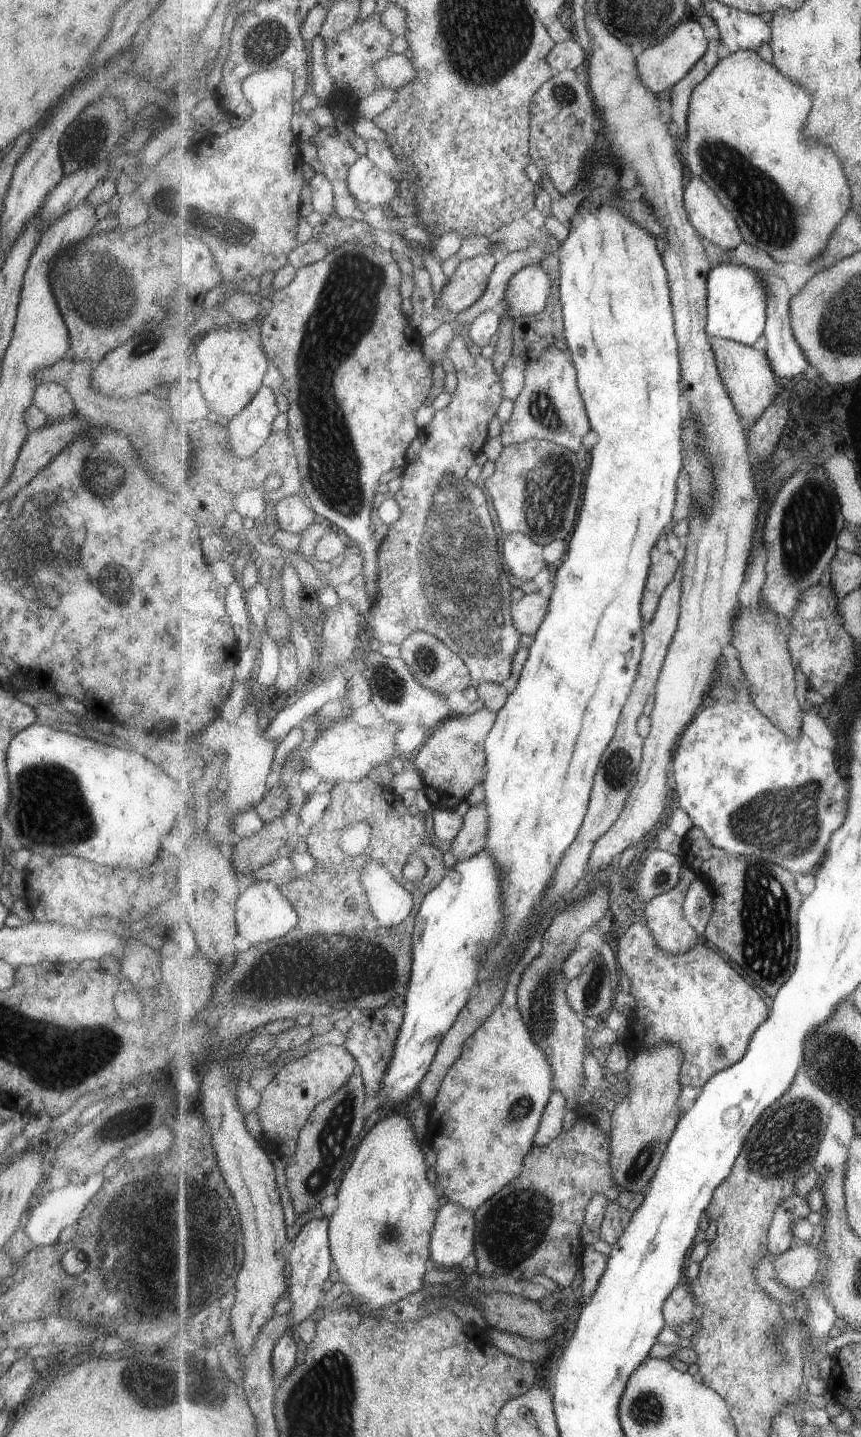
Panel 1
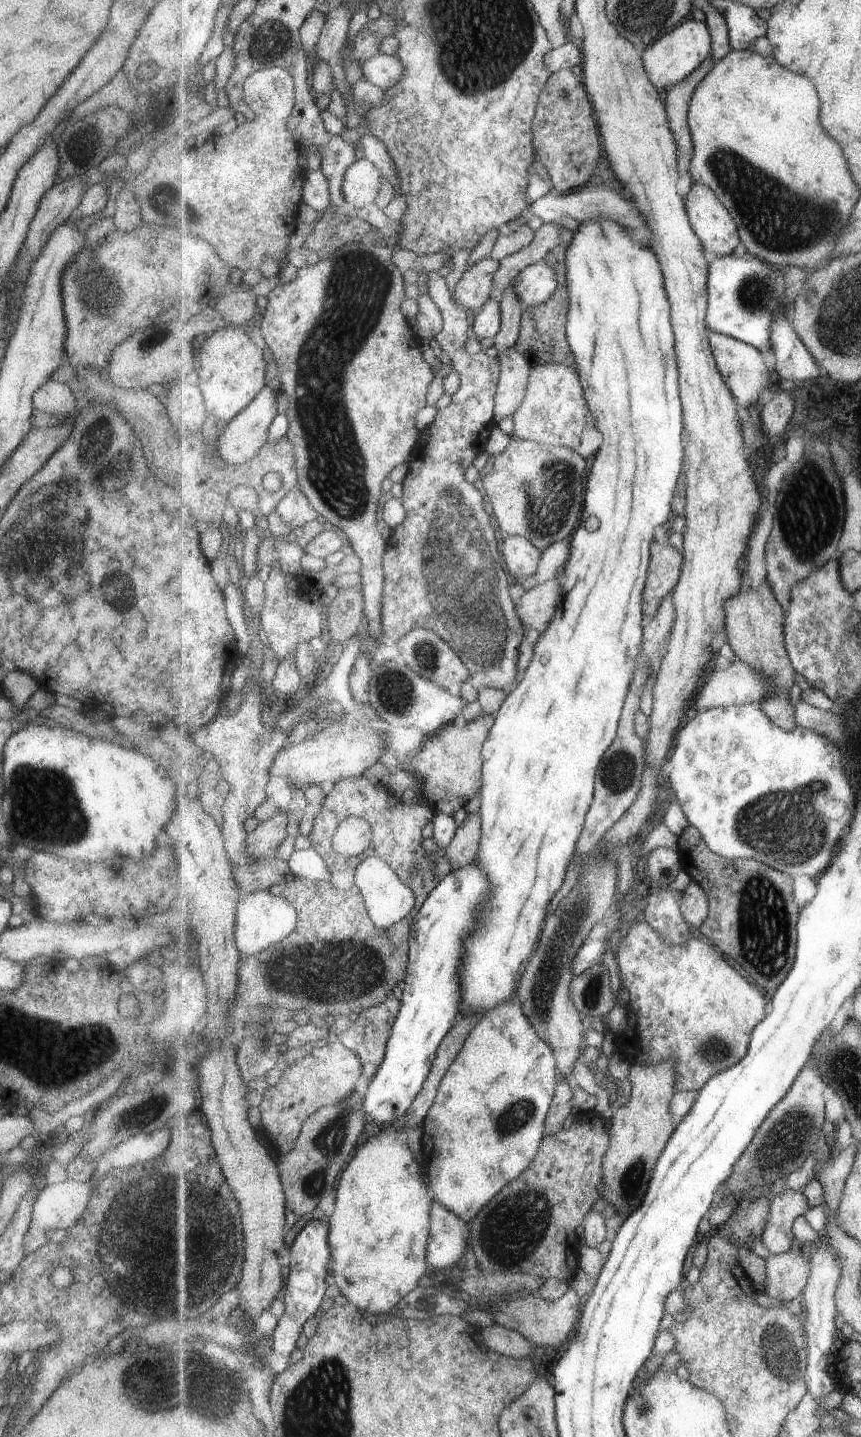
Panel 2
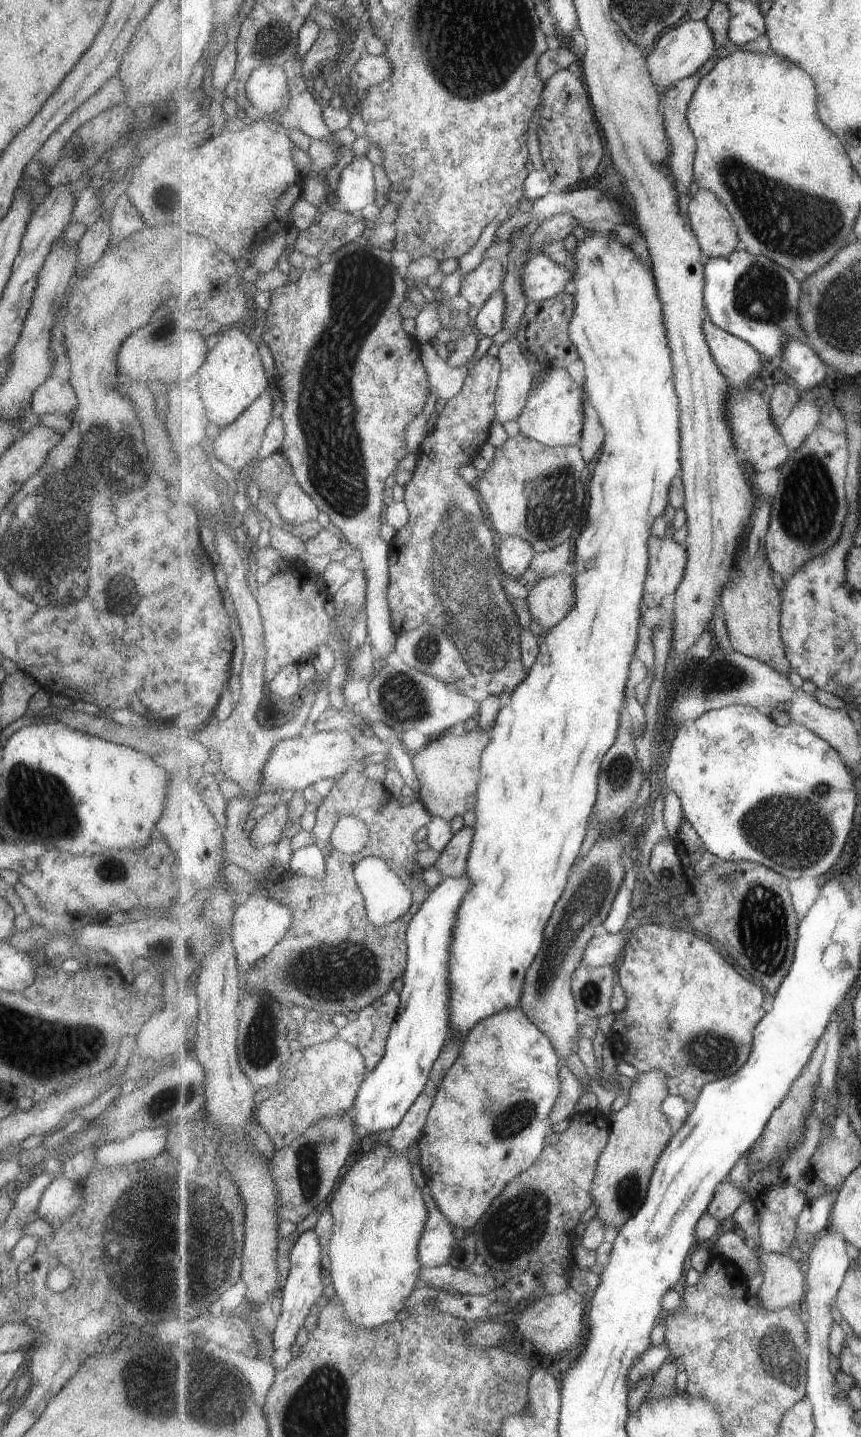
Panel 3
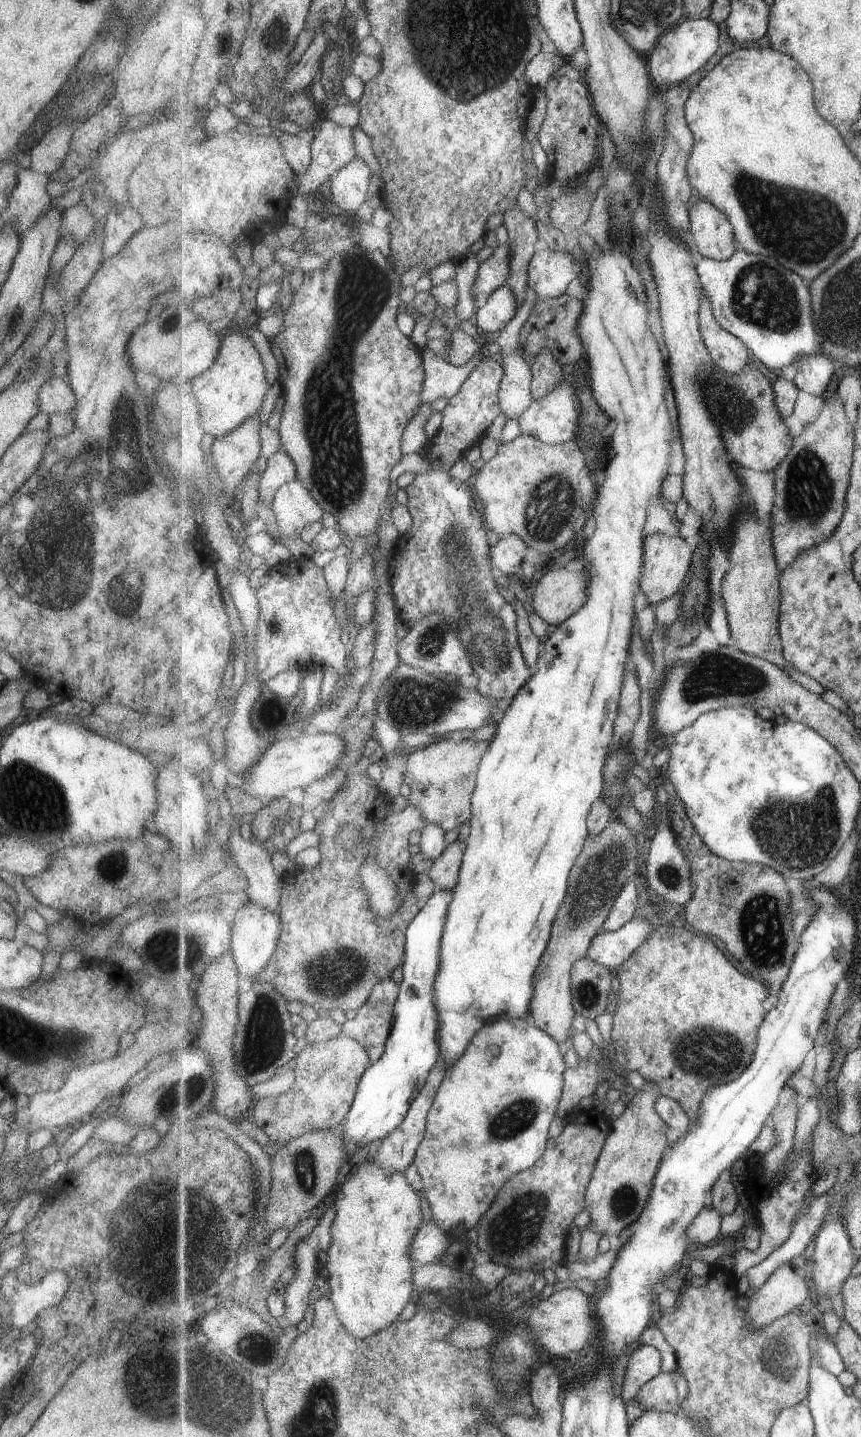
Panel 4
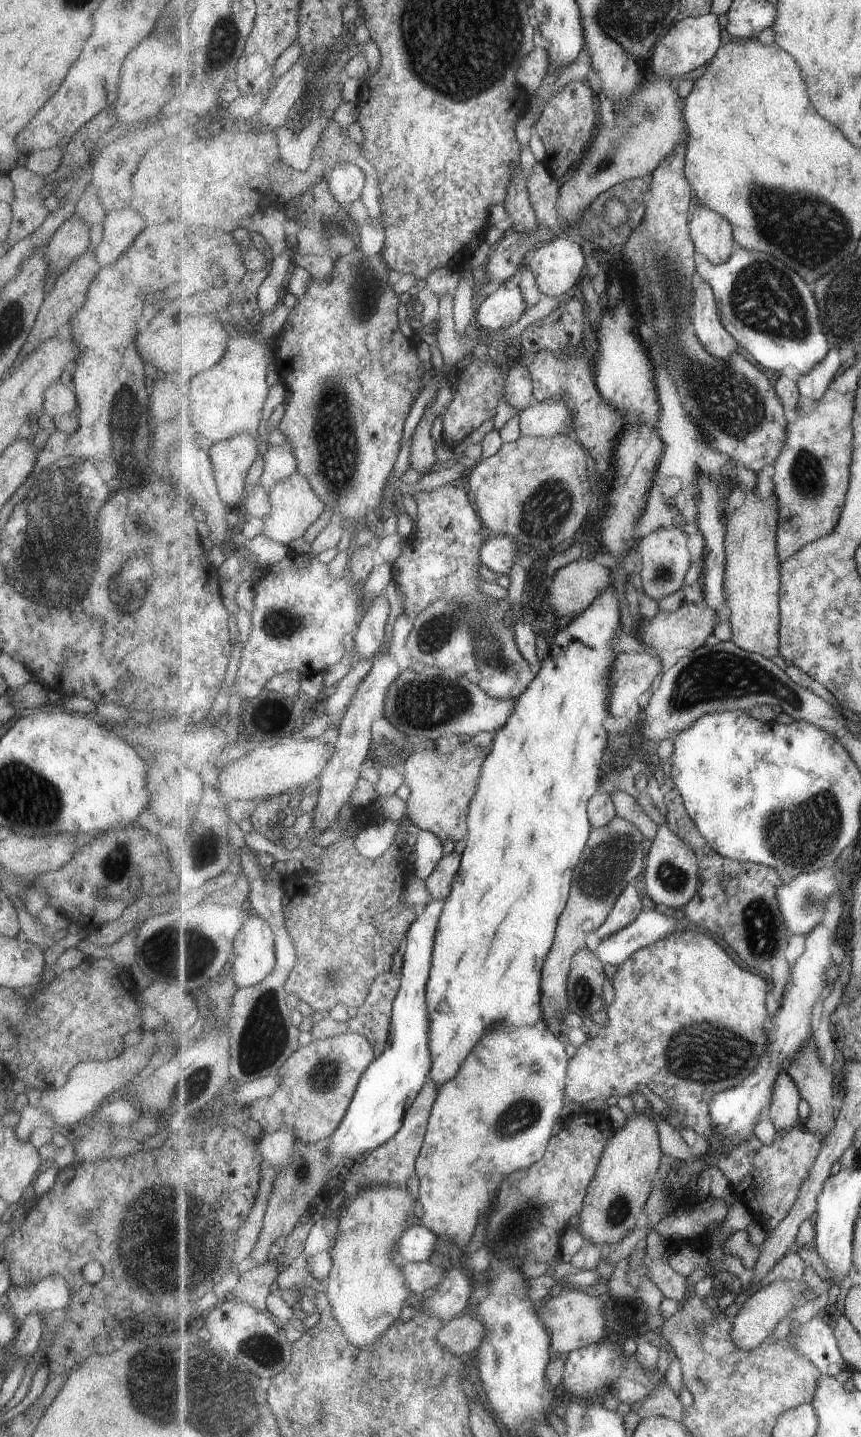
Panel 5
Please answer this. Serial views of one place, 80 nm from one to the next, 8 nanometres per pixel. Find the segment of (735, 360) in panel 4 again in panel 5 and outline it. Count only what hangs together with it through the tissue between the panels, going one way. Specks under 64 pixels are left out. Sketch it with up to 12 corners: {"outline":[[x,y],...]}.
{"outline":[[714,288],[694,292],[690,319],[713,356],[727,360],[740,344],[721,322]]}

